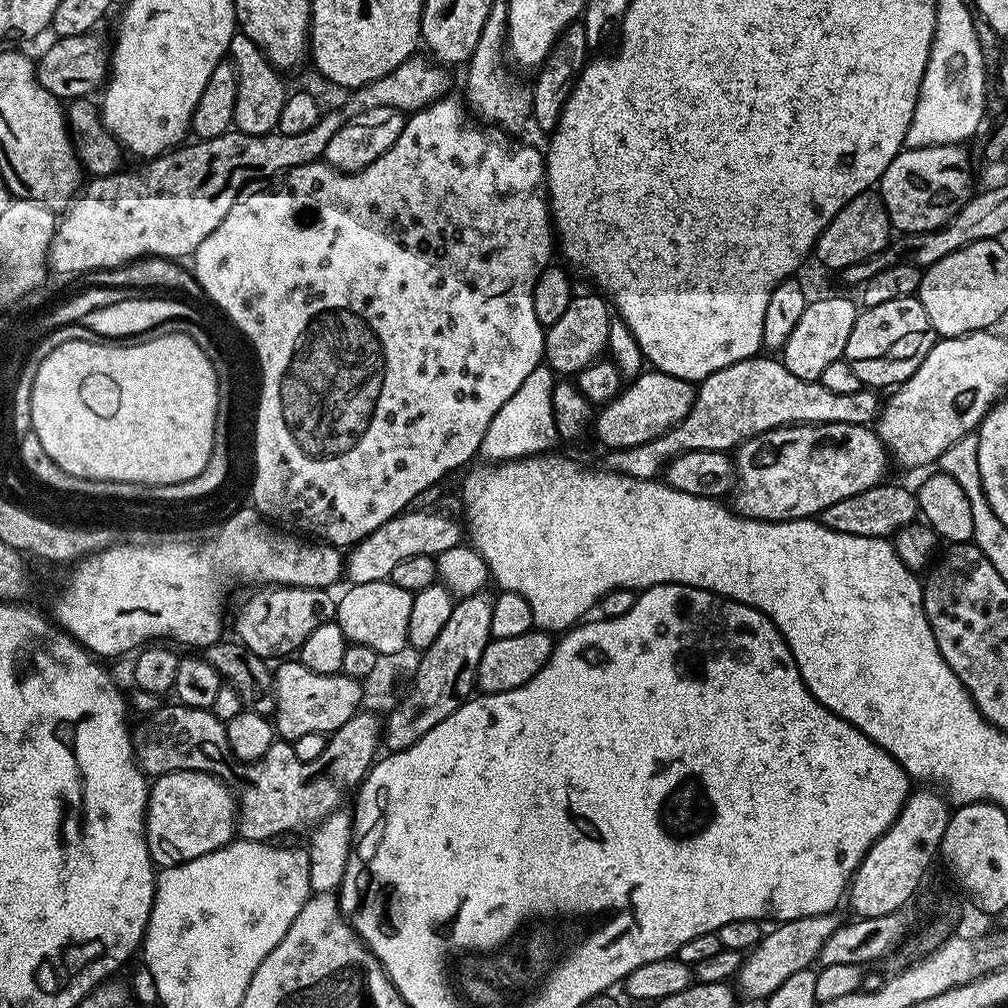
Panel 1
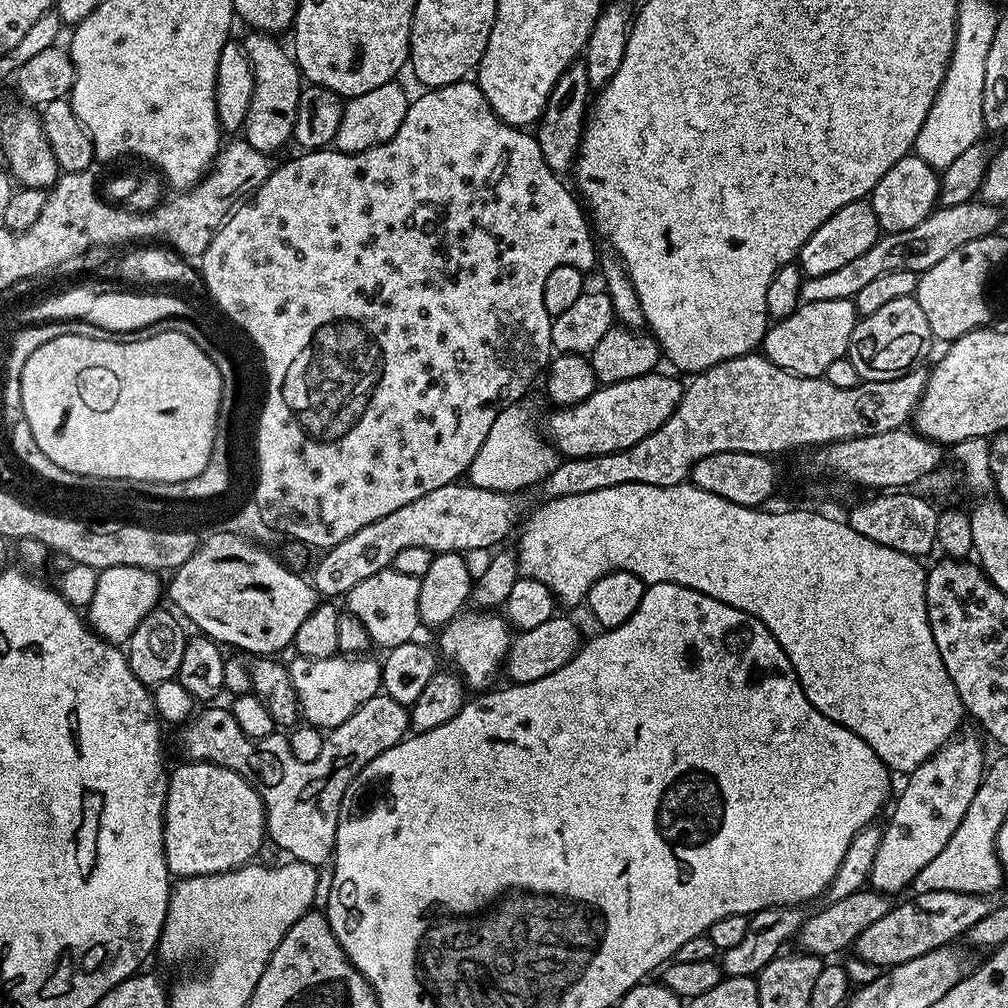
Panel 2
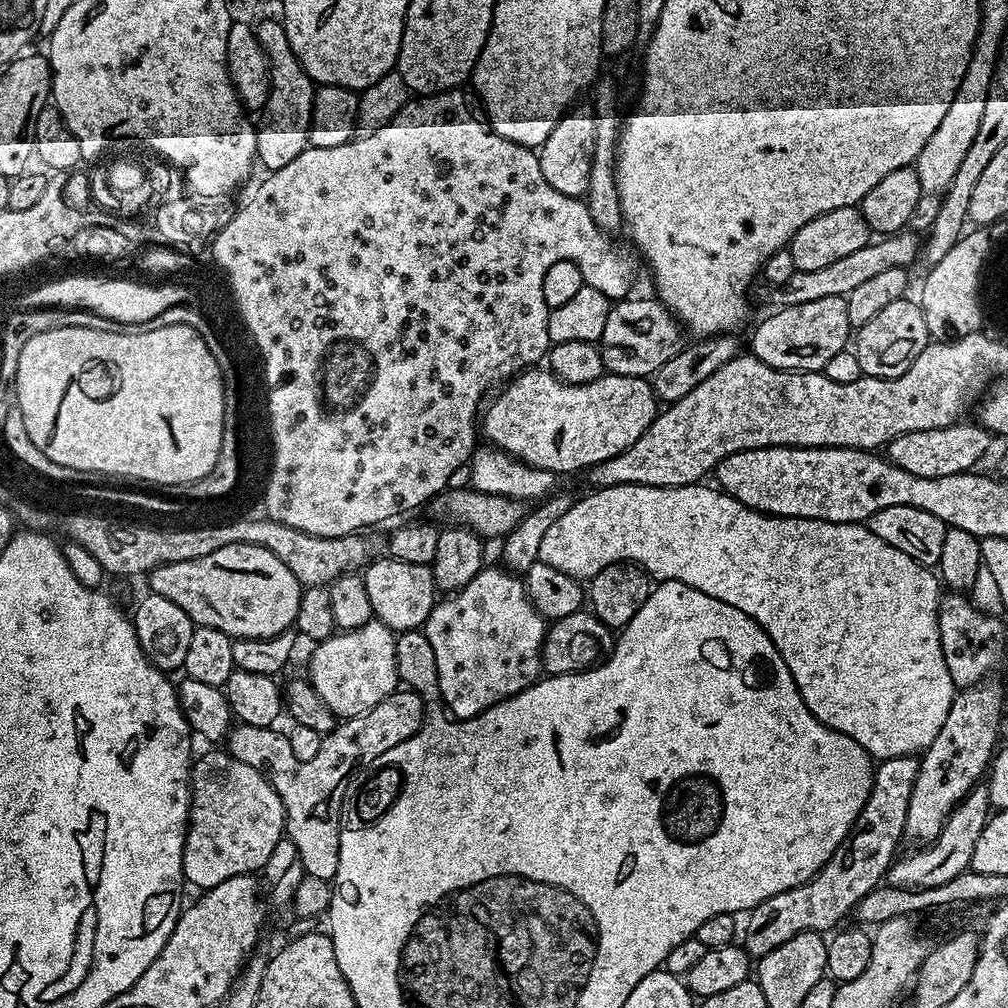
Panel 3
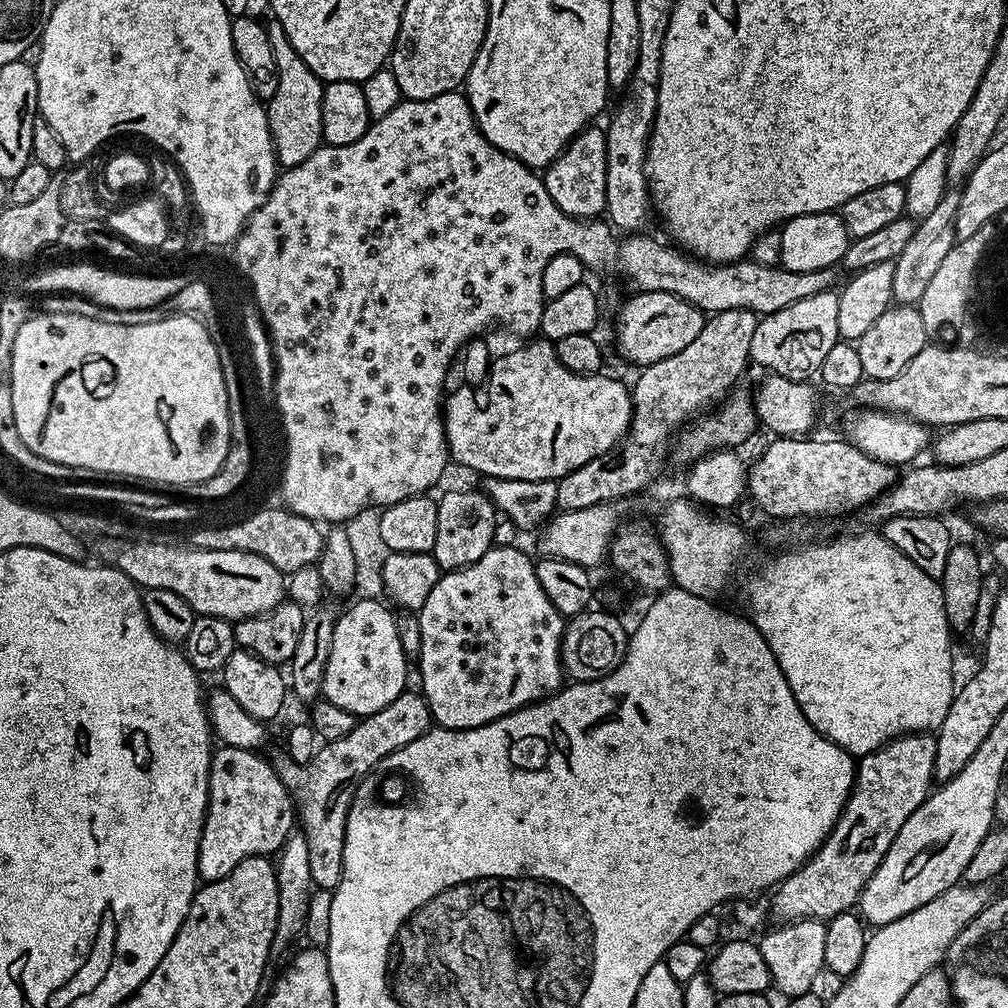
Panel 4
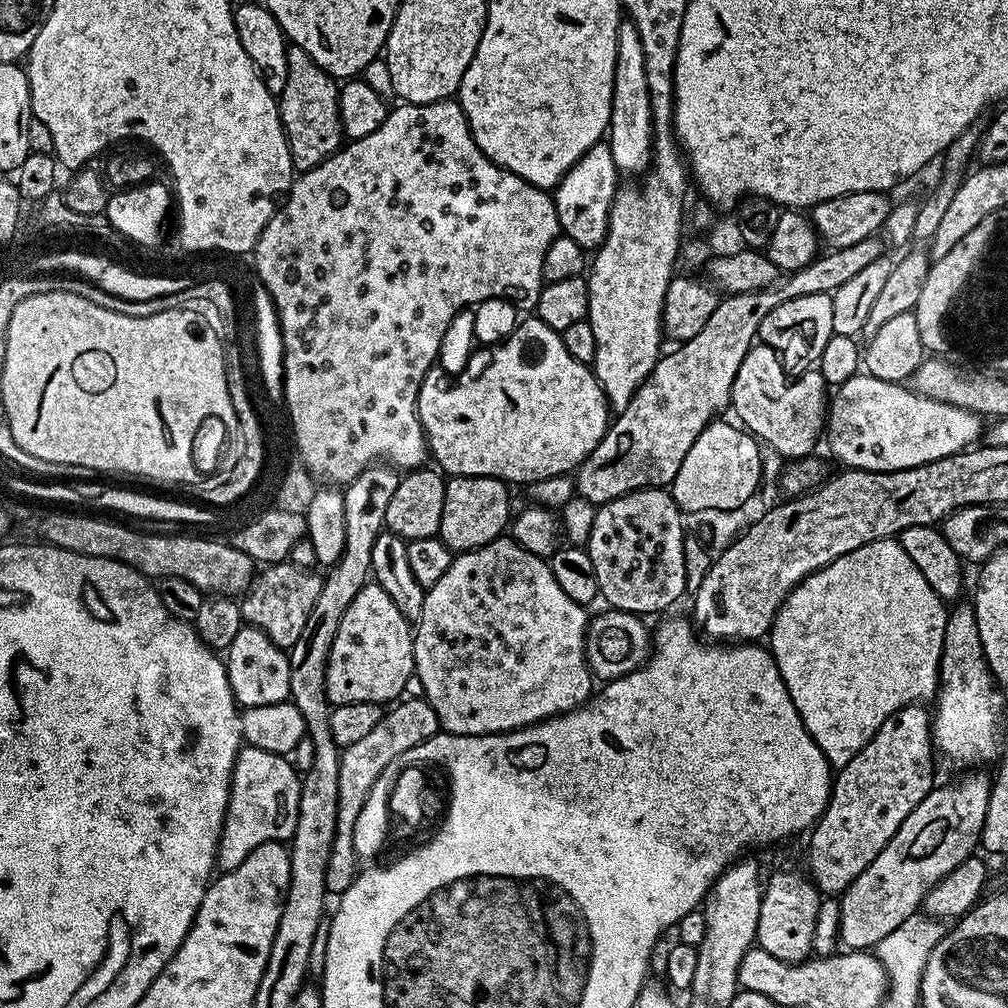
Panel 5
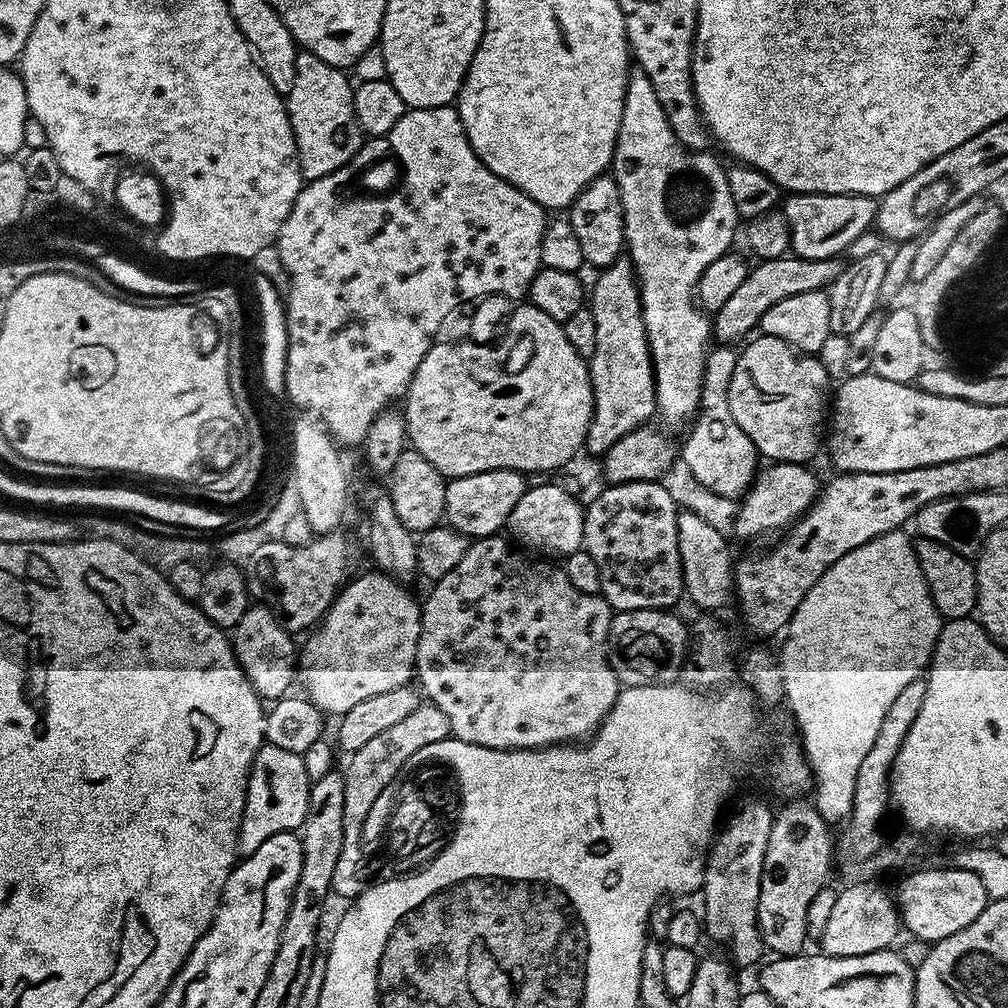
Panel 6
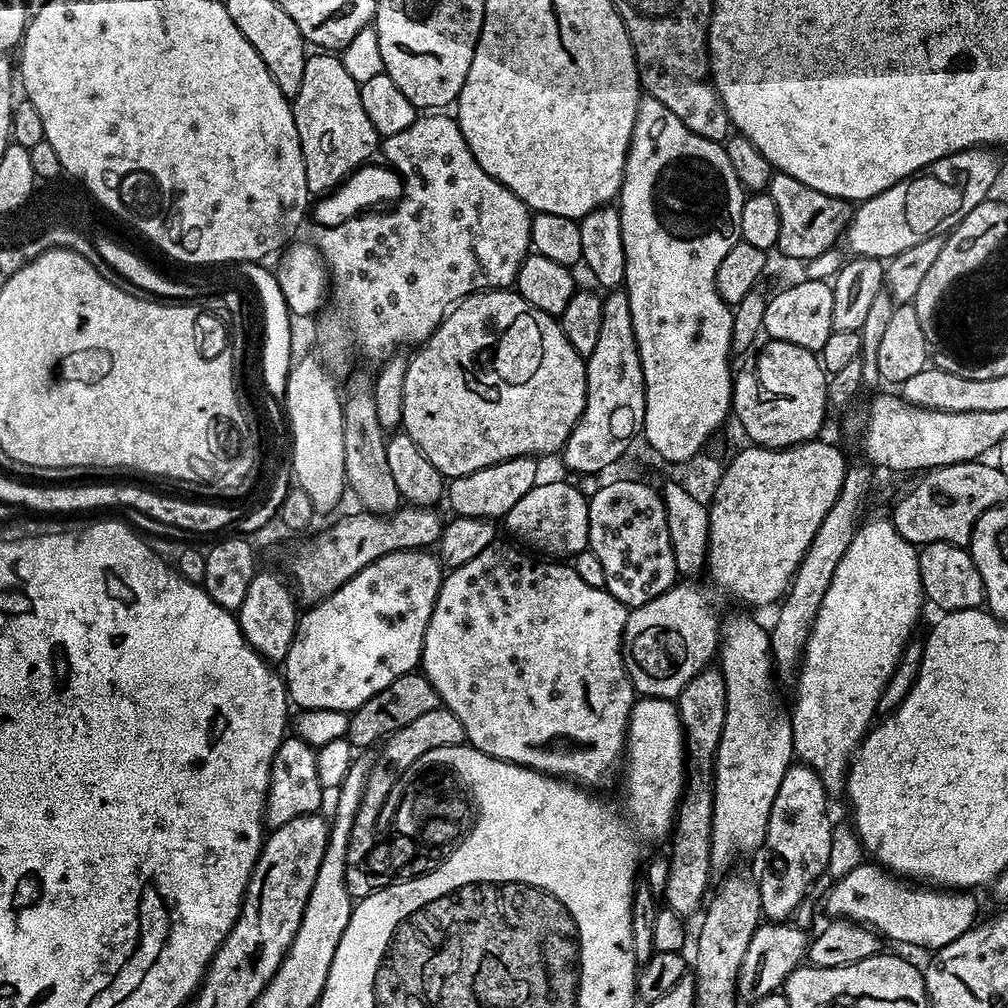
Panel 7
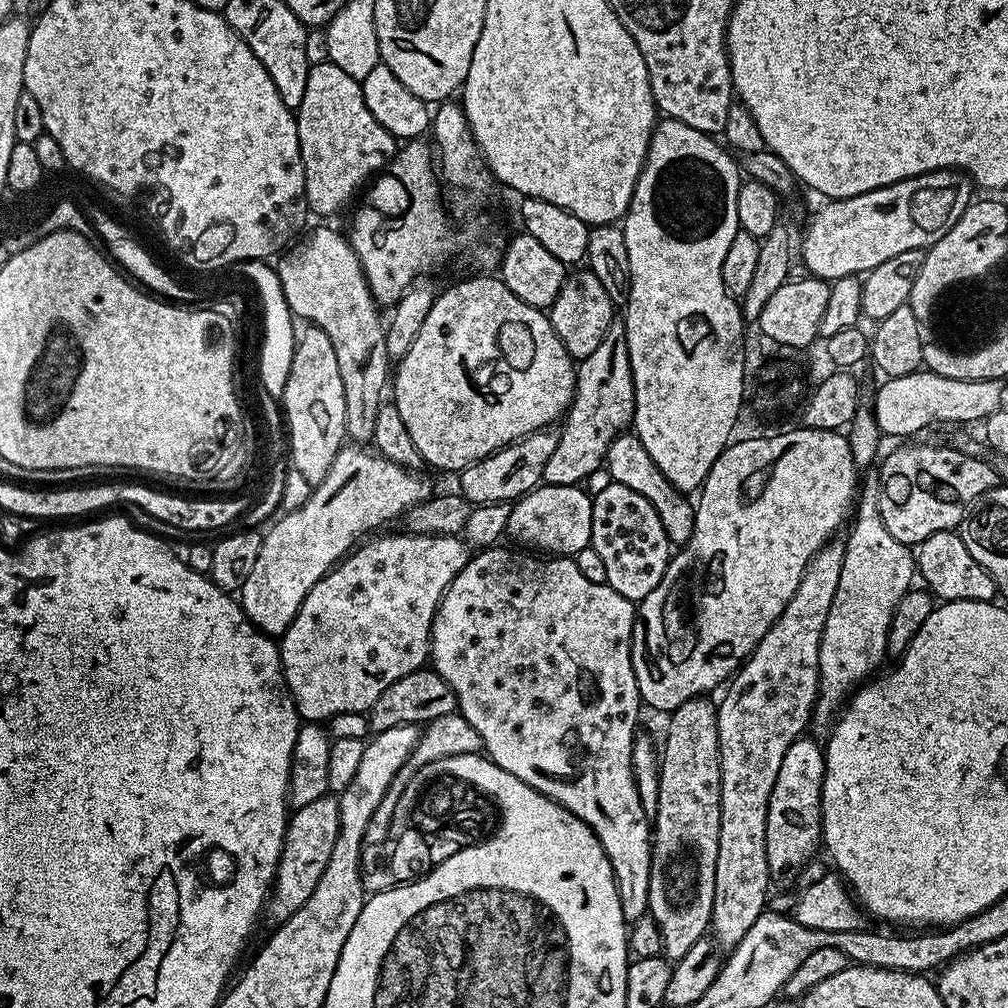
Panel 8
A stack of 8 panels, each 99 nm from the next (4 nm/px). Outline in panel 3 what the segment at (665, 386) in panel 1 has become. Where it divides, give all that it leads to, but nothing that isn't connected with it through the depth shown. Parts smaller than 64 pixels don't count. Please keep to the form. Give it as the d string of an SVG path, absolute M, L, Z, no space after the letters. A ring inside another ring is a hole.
M533 366L525 368L519 376L503 385L492 405L482 412L482 436L489 445L513 456L531 468L541 468L547 472L580 472L593 468L606 458L622 454L656 420L658 415L658 397L651 383L643 376L613 376L605 374L594 382L585 384L567 384L558 379L547 367Z

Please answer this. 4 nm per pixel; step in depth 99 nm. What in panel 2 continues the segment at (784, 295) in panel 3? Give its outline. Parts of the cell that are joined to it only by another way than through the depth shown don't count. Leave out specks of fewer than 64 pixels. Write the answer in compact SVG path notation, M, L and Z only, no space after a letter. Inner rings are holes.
M977 198L970 202L962 202L962 206L950 206L949 208L937 207L918 226L910 230L898 230L881 235L879 240L866 250L866 254L861 254L859 258L854 258L854 262L846 262L839 270L830 270L830 274L818 274L805 279L800 291L801 301L805 304L810 302L834 302L835 300L852 300L858 290L863 290L874 278L879 278L881 274L890 274L890 270L910 270L917 274L930 270L930 266L942 262L942 258L947 258L949 254L954 254L958 246L966 246L966 242L974 242L974 238L986 238L997 231L1000 224L1001 209L995 204L989 204L983 198Z

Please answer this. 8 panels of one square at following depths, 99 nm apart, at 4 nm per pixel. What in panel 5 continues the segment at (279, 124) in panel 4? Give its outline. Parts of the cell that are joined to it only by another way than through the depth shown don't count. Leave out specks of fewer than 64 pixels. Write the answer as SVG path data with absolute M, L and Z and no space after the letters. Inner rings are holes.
M292 46L286 54L286 86L278 97L280 117L290 146L292 167L297 173L318 166L342 144L337 81L306 50Z

